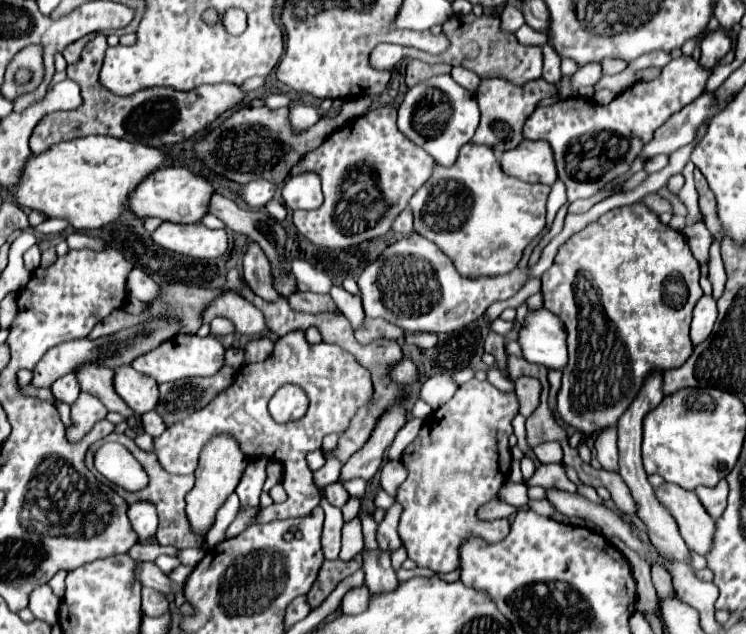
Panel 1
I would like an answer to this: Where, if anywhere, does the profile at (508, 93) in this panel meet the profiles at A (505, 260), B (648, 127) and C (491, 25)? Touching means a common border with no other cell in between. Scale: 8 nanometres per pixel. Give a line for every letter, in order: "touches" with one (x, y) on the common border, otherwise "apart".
A: touches (487, 146)
B: touches (524, 122)
C: touches (510, 80)

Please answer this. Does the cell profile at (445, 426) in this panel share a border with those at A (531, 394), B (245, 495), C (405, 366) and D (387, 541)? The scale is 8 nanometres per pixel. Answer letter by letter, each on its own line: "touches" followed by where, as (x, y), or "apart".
A: touches (518, 400)
B: apart
C: apart
D: touches (398, 521)

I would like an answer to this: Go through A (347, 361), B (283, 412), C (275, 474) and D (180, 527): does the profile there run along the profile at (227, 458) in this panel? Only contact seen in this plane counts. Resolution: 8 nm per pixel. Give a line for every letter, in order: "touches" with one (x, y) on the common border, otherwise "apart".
A: touches (218, 435)
B: apart
C: apart
D: touches (186, 512)

